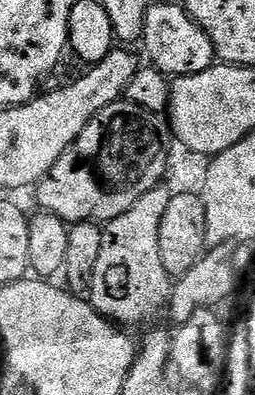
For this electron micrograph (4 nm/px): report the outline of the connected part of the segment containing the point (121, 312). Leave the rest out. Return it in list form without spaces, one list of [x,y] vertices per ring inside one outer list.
[[[167,186],[150,190],[126,214],[118,214],[118,218],[103,225],[102,250],[94,265],[90,303],[117,325],[144,324],[169,303],[173,281],[166,266],[162,266],[162,254],[158,254],[158,226],[162,226],[162,214],[166,214],[173,195],[173,189]]]

